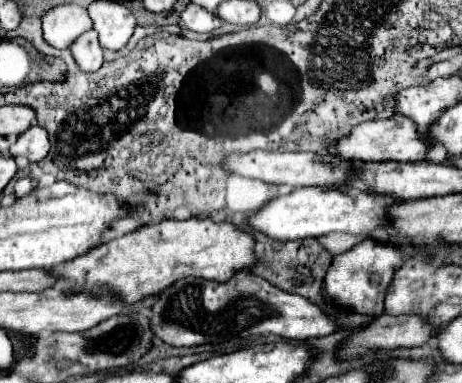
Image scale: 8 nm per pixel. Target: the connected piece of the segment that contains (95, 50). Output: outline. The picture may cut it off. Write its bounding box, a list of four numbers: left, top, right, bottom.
[69,29,103,71]

